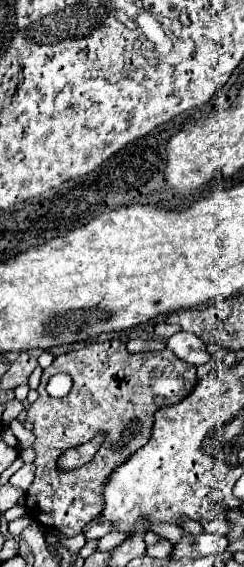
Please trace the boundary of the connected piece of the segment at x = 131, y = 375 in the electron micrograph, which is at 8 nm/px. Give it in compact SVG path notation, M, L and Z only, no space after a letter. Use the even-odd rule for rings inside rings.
M111 339L57 357L43 369L37 389L39 399L31 403L27 411L27 421L33 423L33 449L37 455L35 481L25 497L27 515L43 527L55 527L67 537L79 535L101 511L101 487L105 477L149 441L153 413L159 407L183 401L187 393L193 391L195 383L195 367L181 361L169 349L133 355L127 351L125 343ZM55 373L71 375L73 389L67 397L55 399L45 391L49 377ZM97 431L105 431L107 437L93 461L75 471L57 471L55 463L59 455L69 447L93 439Z

